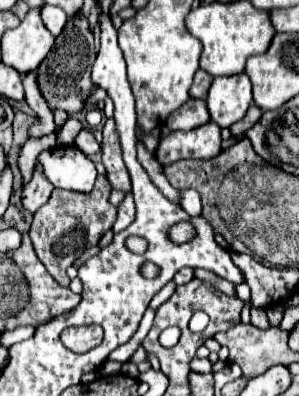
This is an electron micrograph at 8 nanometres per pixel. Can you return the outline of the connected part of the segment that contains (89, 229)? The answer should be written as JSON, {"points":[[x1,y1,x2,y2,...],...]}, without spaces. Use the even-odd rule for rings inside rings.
{"points":[[99,175,95,181,93,191,89,193,77,193,77,191,65,191,65,189,55,189,49,197,49,201,35,211,29,237,33,241,33,247,37,251,37,257,41,263,47,267,47,271,53,275,53,279,67,287,69,277,67,277,67,267,73,265,73,261,95,241,101,239,101,235,113,227,117,219,117,209,107,203,111,185,105,175]]}

